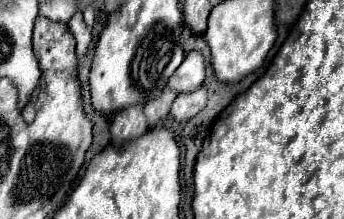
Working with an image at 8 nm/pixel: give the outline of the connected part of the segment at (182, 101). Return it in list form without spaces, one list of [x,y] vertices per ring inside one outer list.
[[[205,87],[197,89],[193,93],[181,93],[181,95],[177,95],[177,99],[171,107],[171,115],[177,121],[187,121],[187,119],[195,117],[205,107],[205,101],[207,101],[207,89]]]

